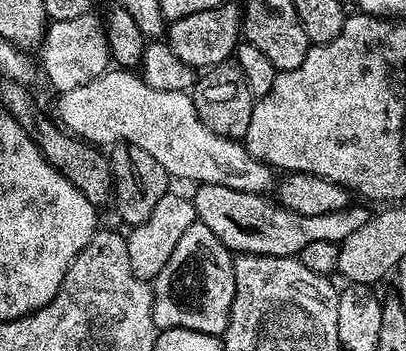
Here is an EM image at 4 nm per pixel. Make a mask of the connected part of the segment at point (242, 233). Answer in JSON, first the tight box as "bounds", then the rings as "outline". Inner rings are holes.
{"bounds":[192,183,371,258],"outline":[[[200,183],[192,191],[193,207],[197,213],[197,221],[207,224],[215,236],[219,236],[222,244],[230,252],[242,254],[266,254],[276,258],[292,258],[300,255],[307,244],[318,240],[331,240],[341,243],[347,240],[357,229],[363,228],[371,217],[368,205],[350,204],[339,212],[327,212],[324,216],[299,216],[299,212],[291,212],[286,206],[270,200],[268,197],[251,192],[239,192],[235,188],[223,188],[223,184]]]}

